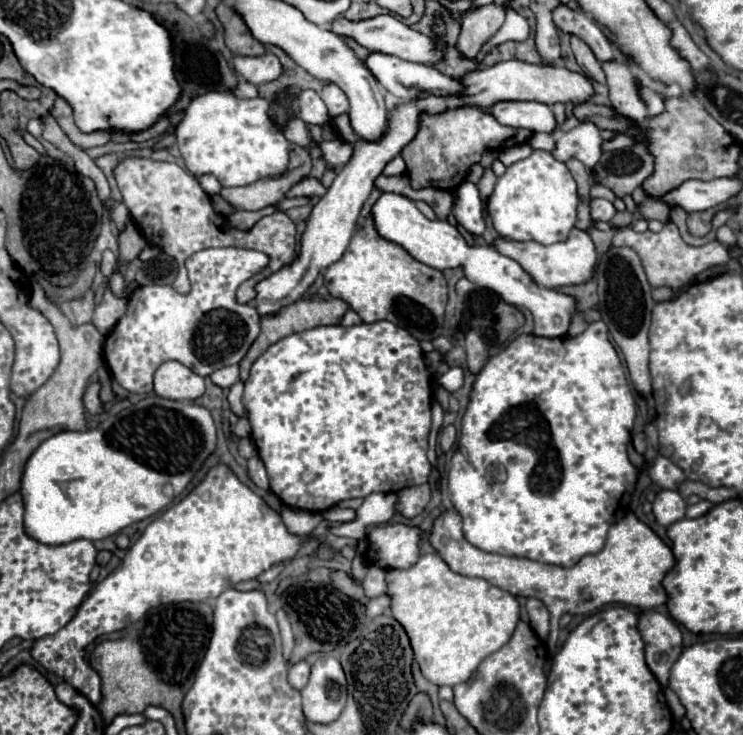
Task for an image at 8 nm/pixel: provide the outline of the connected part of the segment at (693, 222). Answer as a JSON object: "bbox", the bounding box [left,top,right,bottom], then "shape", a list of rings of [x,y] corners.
{"bbox":[690,207,722,235],"shape":[[[722,207],[692,213],[692,215],[690,215],[690,231],[692,231],[694,235],[706,235],[706,233],[710,231],[710,219],[712,219],[712,213],[716,213],[718,209],[722,209]]]}

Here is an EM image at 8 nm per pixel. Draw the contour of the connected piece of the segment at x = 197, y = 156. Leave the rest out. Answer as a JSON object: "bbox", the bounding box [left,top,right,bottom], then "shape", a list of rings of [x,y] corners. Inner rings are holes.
{"bbox":[174,91,288,187],"shape":[[[208,91],[194,97],[174,129],[188,171],[196,177],[210,173],[224,187],[280,175],[288,165],[288,141],[268,119],[268,107],[270,103],[260,97],[236,99],[230,91]]]}

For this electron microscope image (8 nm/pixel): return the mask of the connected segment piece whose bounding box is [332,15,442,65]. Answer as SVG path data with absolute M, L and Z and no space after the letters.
M378 15L378 17L362 19L362 21L350 21L346 17L338 17L336 21L332 21L332 33L340 35L340 37L350 37L358 45L366 47L368 51L396 55L396 57L400 57L404 61L432 65L432 63L440 61L440 57L442 57L442 51L438 51L438 47L434 47L434 41L428 35L422 35L422 33L410 29L408 25L404 25L402 21L398 21L392 15Z

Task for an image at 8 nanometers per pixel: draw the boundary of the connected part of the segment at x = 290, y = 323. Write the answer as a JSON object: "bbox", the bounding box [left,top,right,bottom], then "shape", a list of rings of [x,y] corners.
{"bbox":[240,297,348,383],"shape":[[[310,297],[310,299],[300,299],[288,307],[284,307],[282,311],[278,311],[276,315],[268,315],[268,317],[262,317],[262,325],[260,325],[260,335],[258,339],[252,343],[252,347],[248,349],[248,353],[244,355],[244,359],[240,361],[240,381],[244,383],[248,379],[248,373],[250,373],[250,367],[252,363],[258,359],[258,355],[262,355],[272,343],[280,341],[282,337],[288,337],[292,333],[298,333],[298,331],[308,331],[308,329],[314,329],[314,327],[320,327],[320,325],[338,325],[342,321],[342,315],[346,313],[348,305],[342,301],[342,299],[334,299],[334,297]]]}

